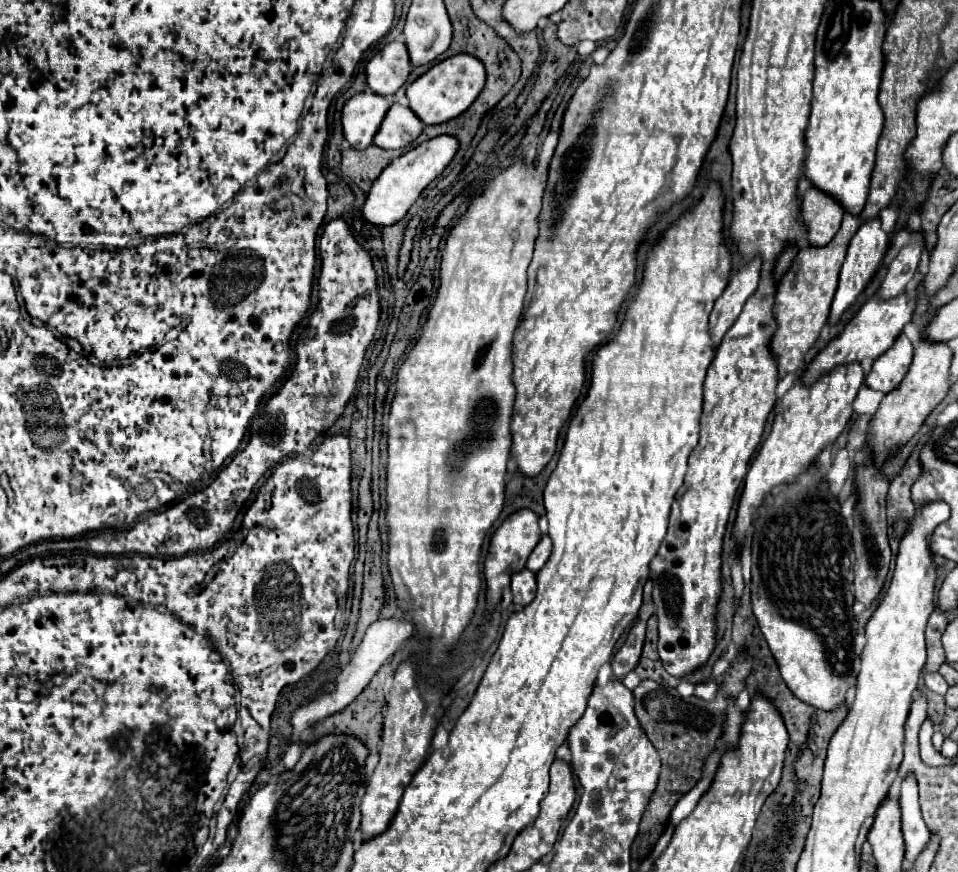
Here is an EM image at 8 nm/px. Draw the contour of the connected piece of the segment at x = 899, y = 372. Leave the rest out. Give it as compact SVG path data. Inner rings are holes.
M902 333L896 339L896 343L874 361L864 383L866 383L866 387L870 387L874 391L890 393L902 383L904 375L908 373L910 363L912 363L912 343Z

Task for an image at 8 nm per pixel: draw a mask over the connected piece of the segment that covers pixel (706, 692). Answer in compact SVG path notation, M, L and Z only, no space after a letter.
M710 681L710 683L702 683L702 685L696 685L694 689L694 695L700 697L700 699L706 699L706 701L712 701L716 697L716 691L718 691L718 683Z

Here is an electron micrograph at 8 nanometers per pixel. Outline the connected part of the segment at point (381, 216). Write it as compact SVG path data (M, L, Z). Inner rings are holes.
M440 135L430 141L420 143L418 147L410 149L408 153L396 157L378 175L376 183L372 183L372 189L368 191L366 203L362 207L362 219L372 225L378 225L378 227L394 225L396 221L400 221L406 215L406 211L412 207L412 203L420 197L420 193L428 187L428 183L434 181L446 169L446 165L452 161L456 151L458 151L458 141L452 139L450 135Z

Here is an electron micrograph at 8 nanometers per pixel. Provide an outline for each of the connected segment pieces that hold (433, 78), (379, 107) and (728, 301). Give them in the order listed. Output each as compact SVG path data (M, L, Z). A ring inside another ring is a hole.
M454 55L440 63L436 63L432 69L428 69L424 75L420 75L412 85L406 89L408 107L418 115L418 119L424 125L438 125L444 121L450 121L458 115L462 115L478 97L486 81L484 65L472 57L472 55Z
M372 91L358 93L346 101L342 109L342 131L352 149L364 149L372 143L388 107L388 101Z
M754 257L744 267L740 267L740 271L728 281L726 291L720 295L710 315L710 335L716 343L720 343L724 333L734 325L748 297L756 293L756 287L760 283L760 271L762 259Z

